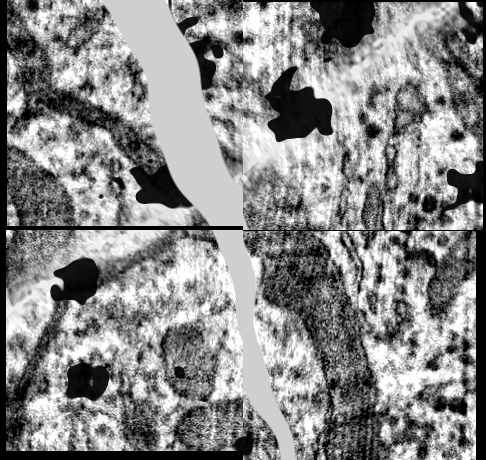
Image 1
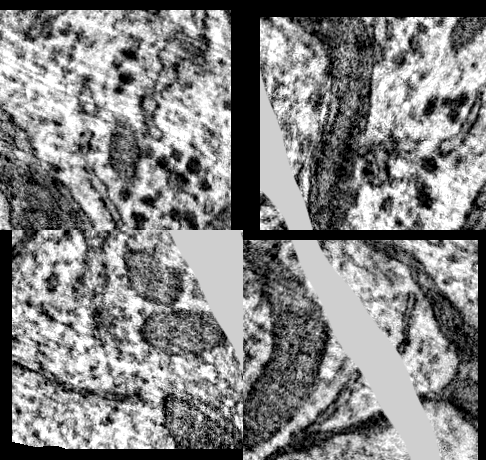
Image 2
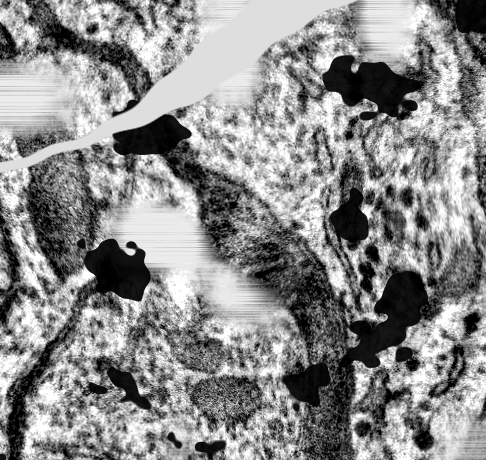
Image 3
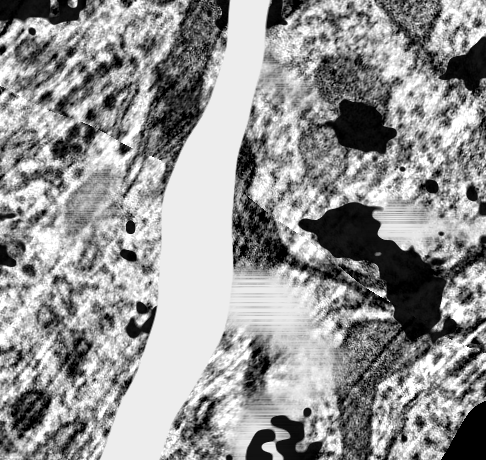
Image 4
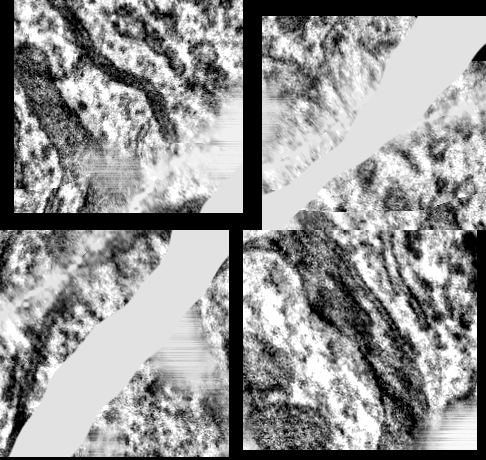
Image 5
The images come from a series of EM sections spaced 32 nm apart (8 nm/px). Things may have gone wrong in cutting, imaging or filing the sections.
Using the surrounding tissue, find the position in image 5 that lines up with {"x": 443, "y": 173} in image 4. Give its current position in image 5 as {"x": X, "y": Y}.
{"x": 160, "y": 436}

